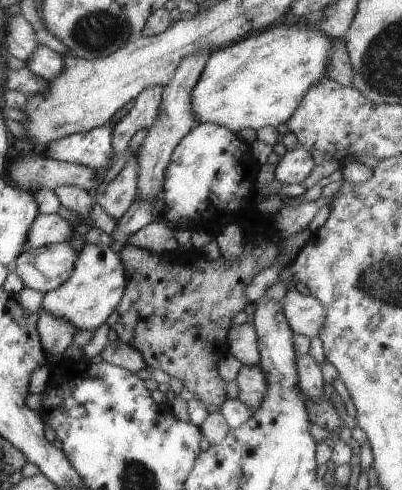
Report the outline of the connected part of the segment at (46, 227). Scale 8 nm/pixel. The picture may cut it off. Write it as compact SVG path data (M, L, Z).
M57 213L37 215L37 218L30 224L26 236L27 249L38 249L71 241L71 234L75 232L75 227L69 223L71 222L61 218Z

